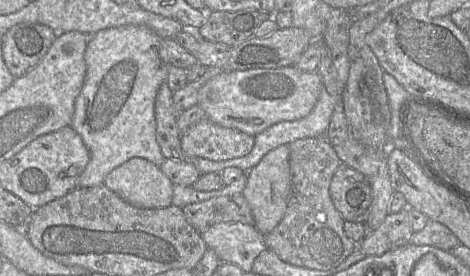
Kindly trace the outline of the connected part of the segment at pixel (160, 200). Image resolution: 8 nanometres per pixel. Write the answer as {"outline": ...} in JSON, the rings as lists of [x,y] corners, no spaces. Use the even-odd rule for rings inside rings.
{"outline":[[[133,157],[111,171],[105,186],[138,208],[156,209],[172,205],[173,184],[154,163]]]}

